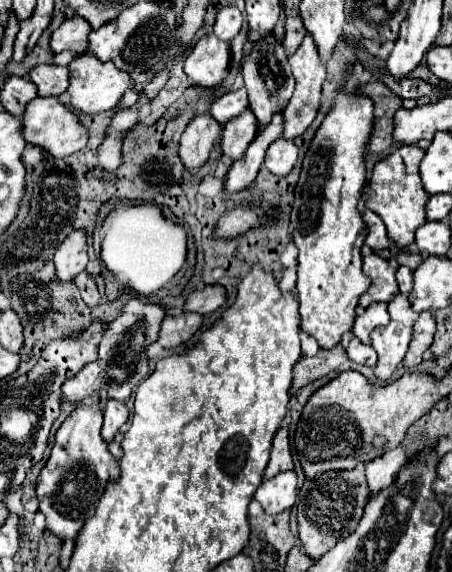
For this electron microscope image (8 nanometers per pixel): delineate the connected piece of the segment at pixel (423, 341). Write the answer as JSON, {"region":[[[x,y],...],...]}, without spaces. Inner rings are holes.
{"region":[[[428,311],[420,313],[418,315],[418,321],[414,323],[414,331],[412,331],[412,341],[410,341],[408,353],[406,353],[404,361],[402,361],[402,365],[406,369],[414,369],[416,365],[422,363],[424,353],[432,345],[434,333],[436,333],[436,321],[434,321],[434,317]]]}

